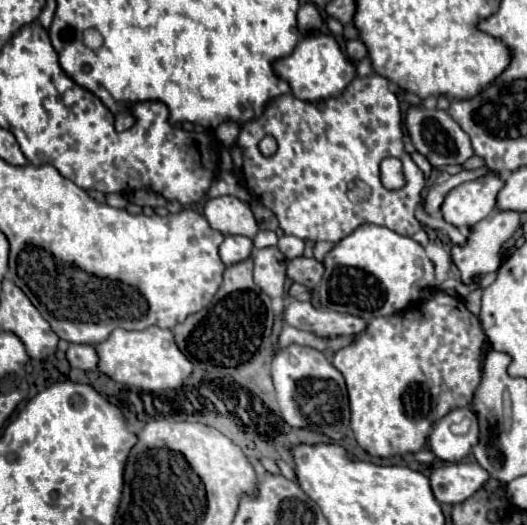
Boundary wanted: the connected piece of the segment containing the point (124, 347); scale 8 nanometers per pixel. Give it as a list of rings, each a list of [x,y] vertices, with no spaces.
[[[151,325],[143,331],[115,329],[105,341],[93,347],[99,355],[97,369],[101,373],[105,373],[117,383],[125,383],[129,389],[133,387],[147,393],[149,391],[153,395],[164,390],[179,389],[193,371],[193,365],[189,363],[189,359],[175,347],[171,331],[161,329],[157,325]]]

